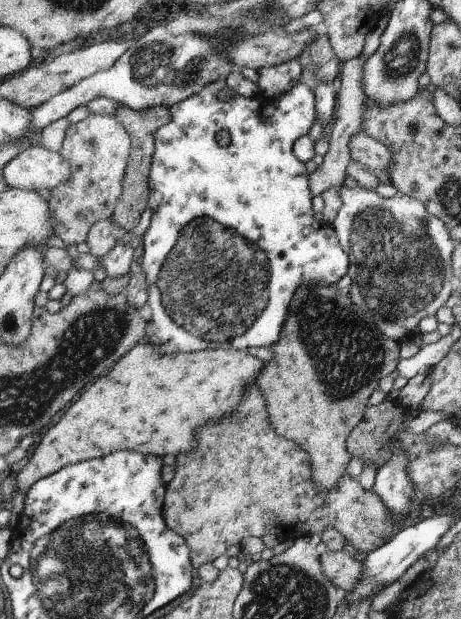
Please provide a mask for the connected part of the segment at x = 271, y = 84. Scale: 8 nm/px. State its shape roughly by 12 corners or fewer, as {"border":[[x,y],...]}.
{"border":[[300,58],[257,71],[264,96],[278,99],[298,83]]}

